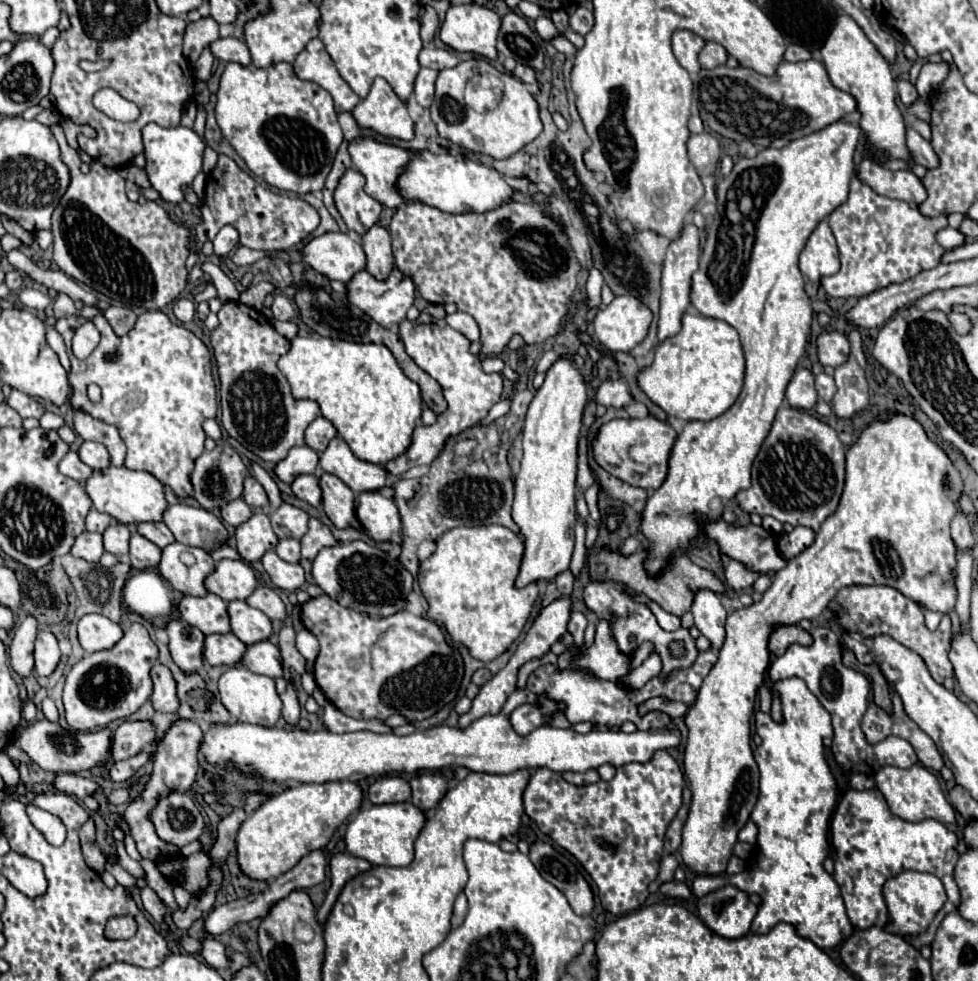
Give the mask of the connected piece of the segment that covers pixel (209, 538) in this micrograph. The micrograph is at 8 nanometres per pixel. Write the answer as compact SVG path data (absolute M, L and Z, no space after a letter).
M186 503L170 505L164 513L164 523L178 543L200 547L208 553L222 547L228 539L228 531L222 521L202 507L190 507Z

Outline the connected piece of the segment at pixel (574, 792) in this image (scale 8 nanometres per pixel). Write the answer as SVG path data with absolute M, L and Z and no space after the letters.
M658 751L648 763L630 763L618 767L612 781L598 781L584 787L570 785L556 771L536 769L524 791L524 809L544 835L548 835L582 863L598 887L598 897L604 911L612 915L626 915L644 905L648 897L648 885L658 875L664 855L664 833L682 805L682 789L684 775L678 763L666 751Z

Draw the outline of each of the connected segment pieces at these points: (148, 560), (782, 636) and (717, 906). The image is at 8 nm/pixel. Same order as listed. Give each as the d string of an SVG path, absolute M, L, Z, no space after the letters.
M132 533L130 539L130 559L132 559L132 567L142 571L142 569L150 569L156 567L158 561L162 557L162 549L158 545L154 545L152 541L148 541L146 537L142 537L140 533Z
M778 625L774 627L774 631L770 633L770 641L768 641L768 649L774 655L782 655L792 643L800 643L800 645L810 645L812 637L808 631L804 631L798 625Z
M732 885L704 895L698 901L700 919L720 937L738 939L748 933L758 907L750 903L748 895Z

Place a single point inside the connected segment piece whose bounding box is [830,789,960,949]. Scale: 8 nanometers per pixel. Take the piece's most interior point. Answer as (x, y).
(871, 844)

